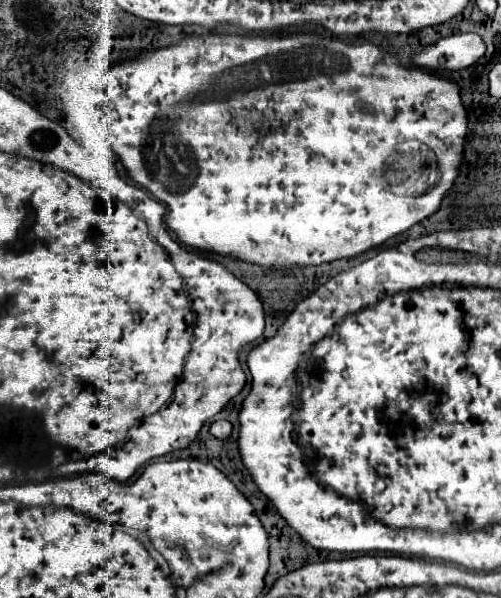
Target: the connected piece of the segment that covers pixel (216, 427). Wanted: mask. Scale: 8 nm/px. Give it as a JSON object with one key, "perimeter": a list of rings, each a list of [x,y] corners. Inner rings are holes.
{"perimeter":[[[216,420],[212,426],[210,426],[210,432],[216,436],[216,438],[228,438],[232,434],[232,424],[228,420]]]}

